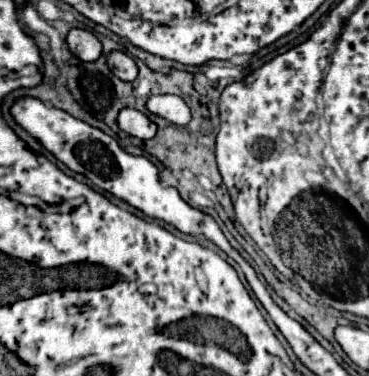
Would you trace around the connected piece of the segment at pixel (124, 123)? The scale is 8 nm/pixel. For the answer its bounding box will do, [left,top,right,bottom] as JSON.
[117,108,157,140]

